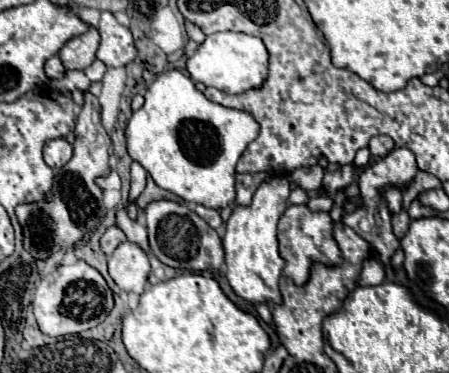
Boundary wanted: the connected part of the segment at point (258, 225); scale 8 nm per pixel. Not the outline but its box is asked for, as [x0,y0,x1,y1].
[222,177,290,305]

